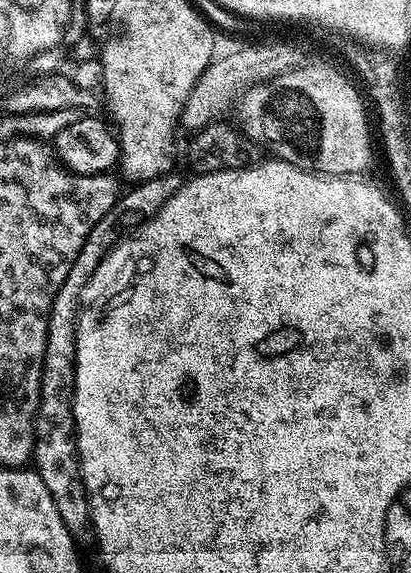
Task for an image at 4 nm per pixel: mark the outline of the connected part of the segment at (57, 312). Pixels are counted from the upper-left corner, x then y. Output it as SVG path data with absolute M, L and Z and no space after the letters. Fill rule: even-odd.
M170 172L152 178L146 182L138 182L118 197L117 203L91 228L83 248L79 248L79 256L75 256L75 264L71 264L71 272L67 272L67 280L59 288L53 305L49 308L49 327L47 328L47 348L43 356L41 369L41 387L37 405L37 415L33 420L33 456L32 469L47 484L47 492L51 492L51 500L55 500L55 508L59 508L59 520L73 537L74 543L90 541L93 529L93 517L89 511L89 491L85 489L85 481L81 479L81 460L77 457L77 429L73 423L73 385L77 371L77 315L81 291L91 280L95 268L104 260L106 254L126 237L125 226L140 228L154 218L165 207L165 202L181 189L183 178L177 172Z

